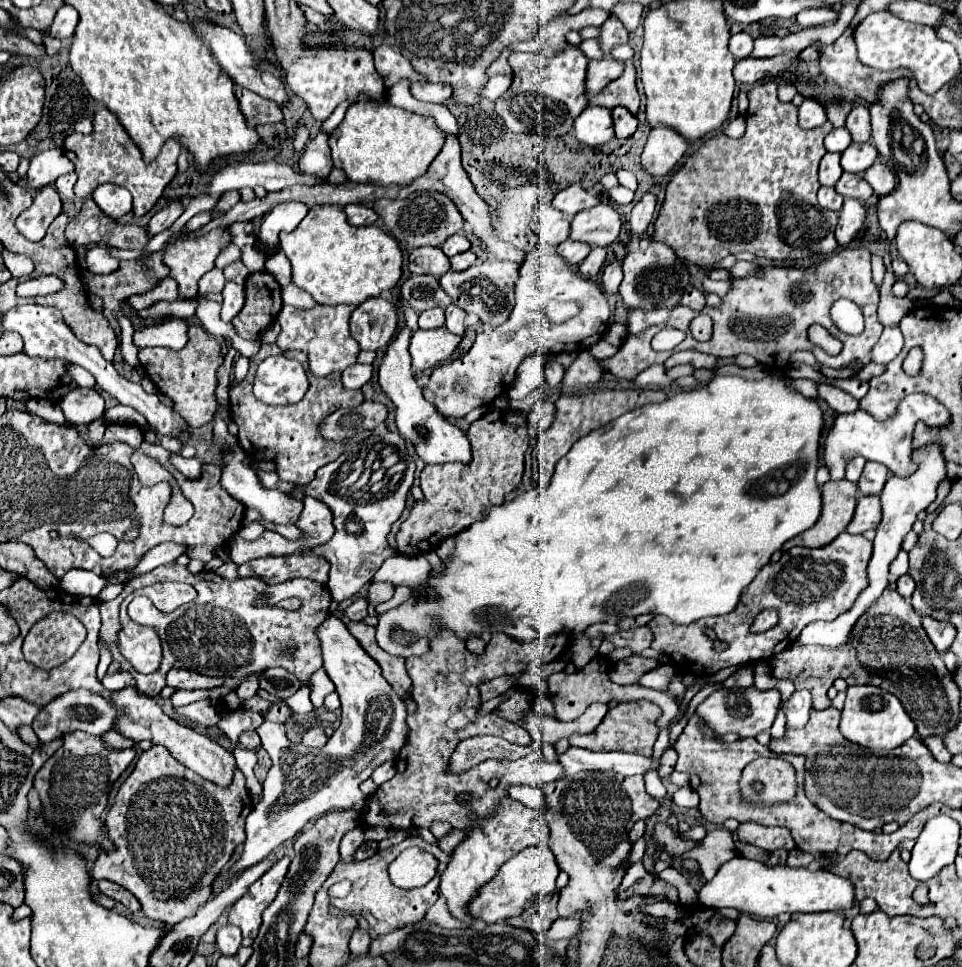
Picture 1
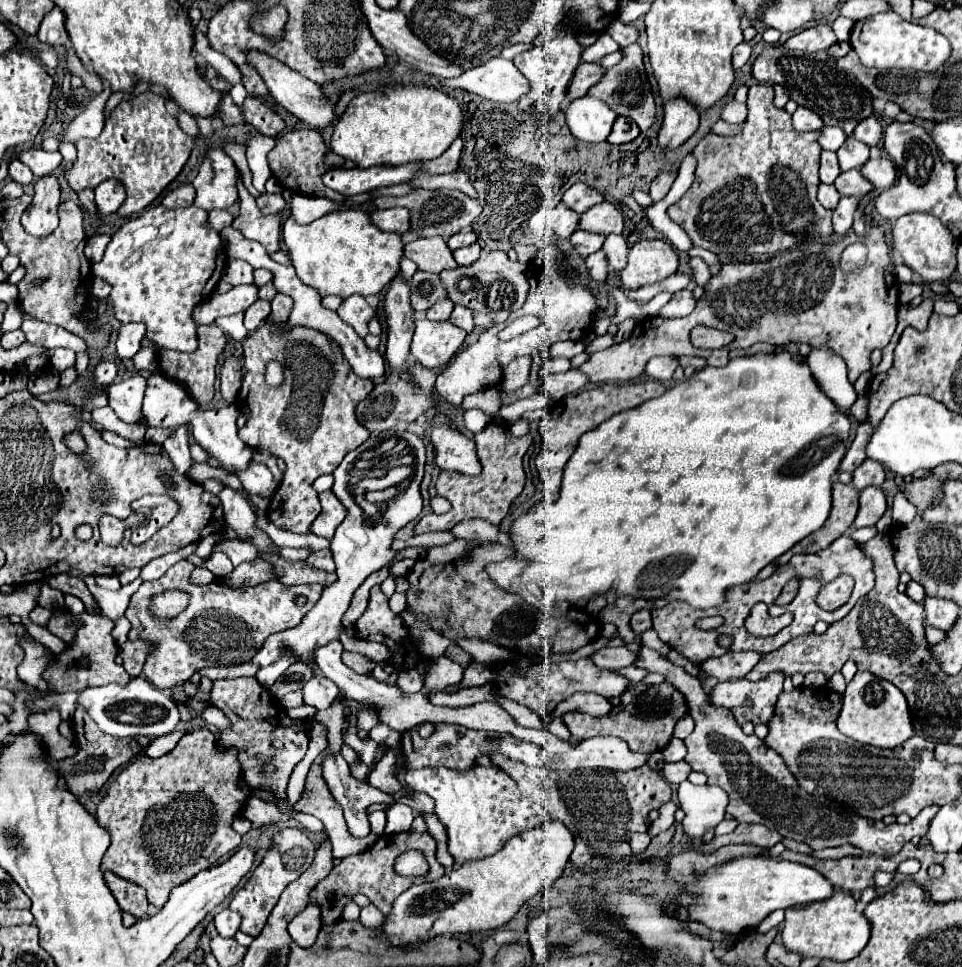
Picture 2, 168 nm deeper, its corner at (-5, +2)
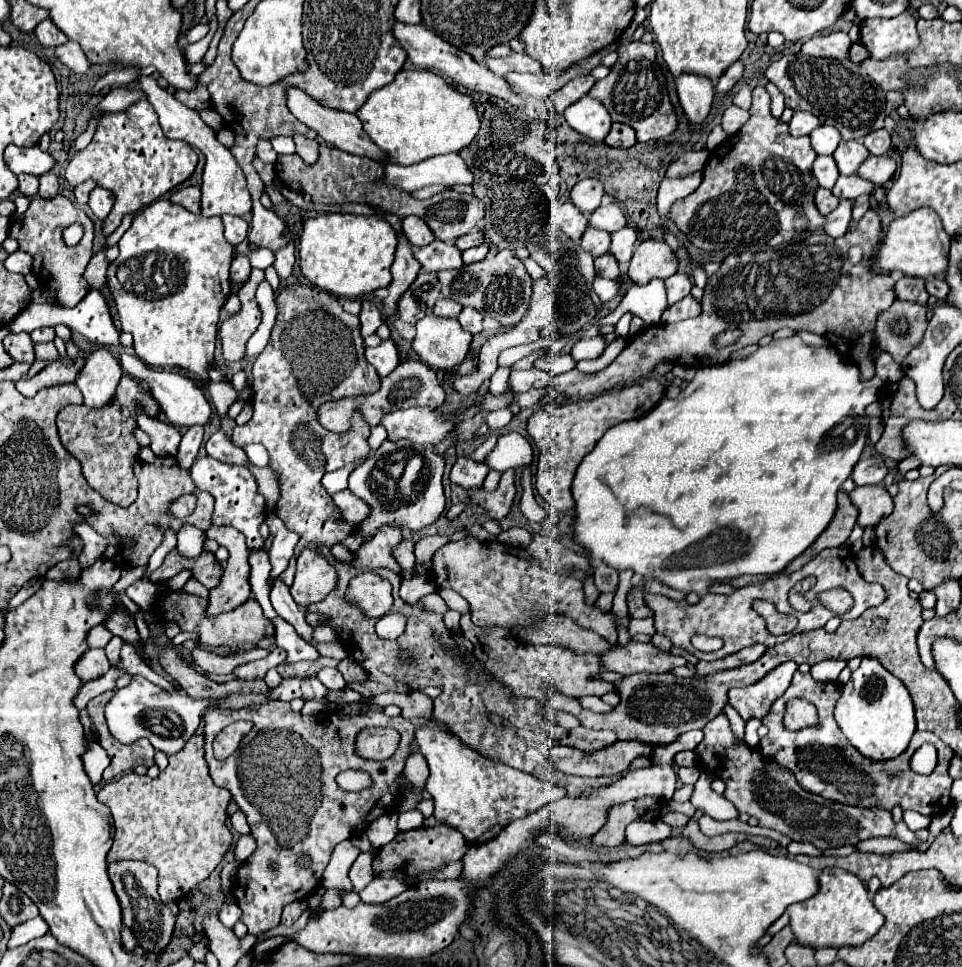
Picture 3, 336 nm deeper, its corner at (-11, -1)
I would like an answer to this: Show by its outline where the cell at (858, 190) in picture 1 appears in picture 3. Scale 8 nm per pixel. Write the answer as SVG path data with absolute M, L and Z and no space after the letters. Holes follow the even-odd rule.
M849 175L849 177L839 177L835 187L833 187L833 195L839 199L857 199L859 195L871 195L875 189L873 183L865 181L859 175Z

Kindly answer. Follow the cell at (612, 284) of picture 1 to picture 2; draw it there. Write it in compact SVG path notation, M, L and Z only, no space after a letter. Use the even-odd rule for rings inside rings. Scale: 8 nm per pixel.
M609 234L605 244L603 244L603 250L607 254L607 260L609 260L609 266L617 272L621 272L627 264L627 254L629 254L629 246L627 246L627 240L621 236L621 234Z

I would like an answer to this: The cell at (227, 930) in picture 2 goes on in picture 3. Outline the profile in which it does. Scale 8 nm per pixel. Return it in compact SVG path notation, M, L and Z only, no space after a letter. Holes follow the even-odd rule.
M231 903L231 905L223 905L221 907L221 913L219 913L219 921L225 925L225 927L233 927L241 917L241 909L237 907L237 903Z

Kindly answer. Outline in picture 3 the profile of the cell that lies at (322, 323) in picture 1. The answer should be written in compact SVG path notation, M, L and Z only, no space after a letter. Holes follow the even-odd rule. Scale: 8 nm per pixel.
M363 301L361 303L361 313L359 313L359 319L361 319L361 337L369 337L377 331L377 327L383 323L381 319L381 311L375 307L375 303L371 301Z

